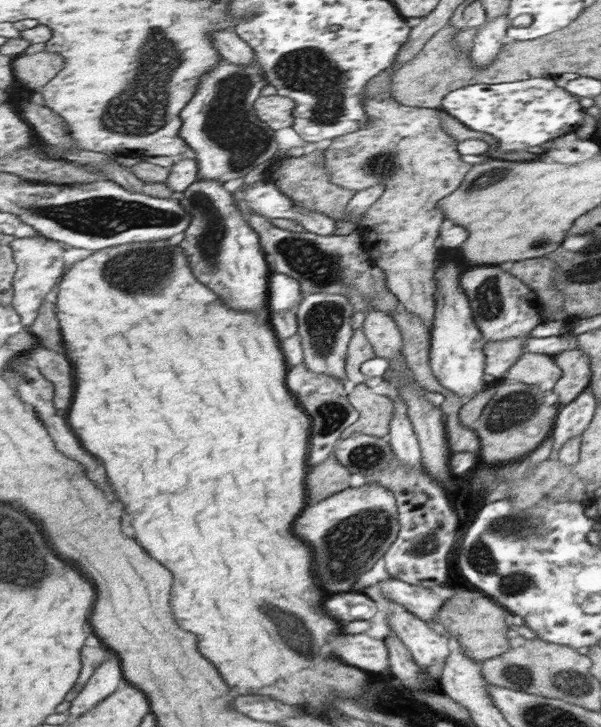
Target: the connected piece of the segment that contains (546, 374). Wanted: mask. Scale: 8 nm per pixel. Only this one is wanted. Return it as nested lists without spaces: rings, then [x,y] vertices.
[[[524,353],[502,378],[516,380],[522,384],[538,385],[546,380],[556,382],[561,376],[562,371],[554,363],[552,356]]]

